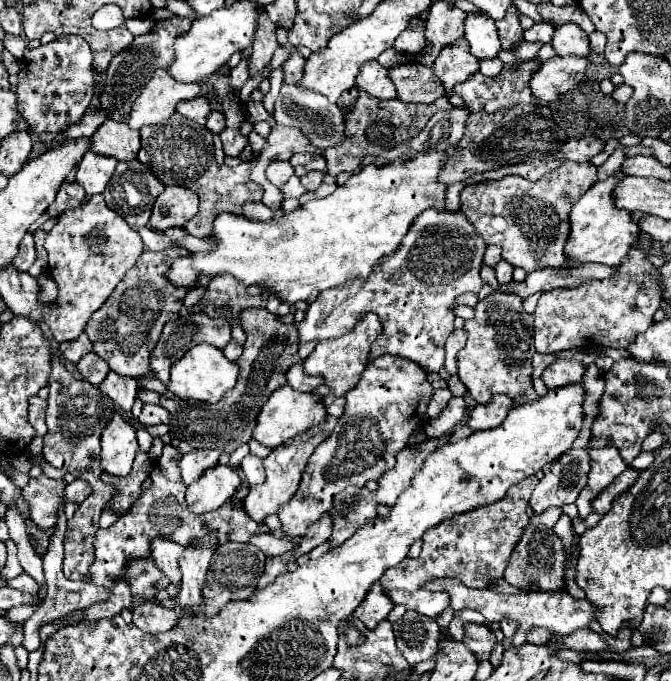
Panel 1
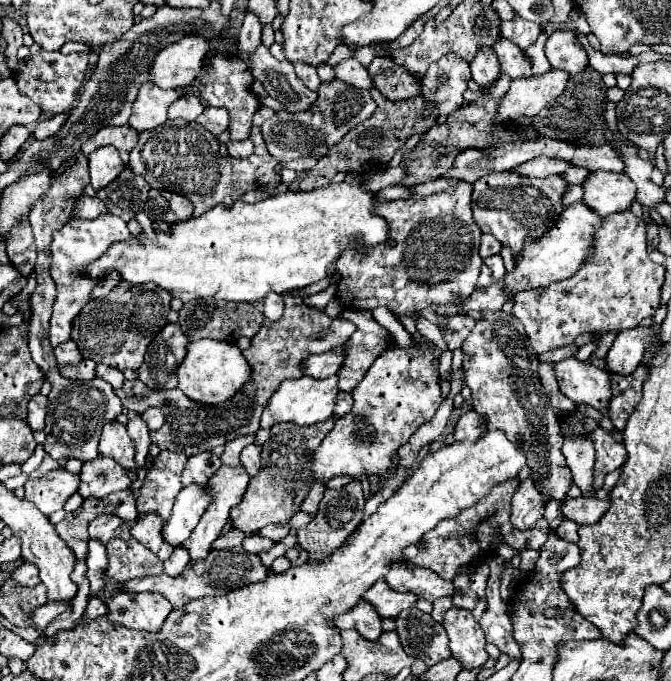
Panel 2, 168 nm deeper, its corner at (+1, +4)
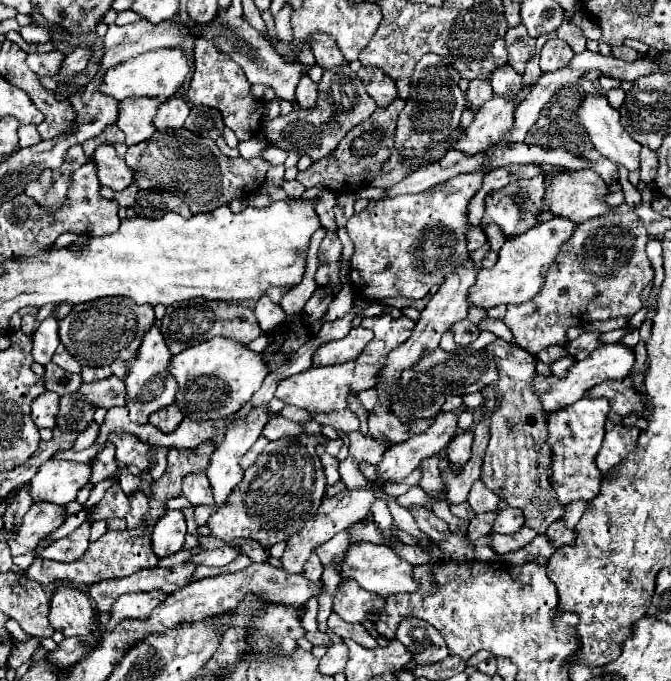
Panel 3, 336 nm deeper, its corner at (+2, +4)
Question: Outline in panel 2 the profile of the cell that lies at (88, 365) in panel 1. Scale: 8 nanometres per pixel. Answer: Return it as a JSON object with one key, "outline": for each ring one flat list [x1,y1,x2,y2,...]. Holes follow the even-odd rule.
{"outline":[[83,360,79,366,61,366,59,374,69,380,93,380,95,378,95,362]]}

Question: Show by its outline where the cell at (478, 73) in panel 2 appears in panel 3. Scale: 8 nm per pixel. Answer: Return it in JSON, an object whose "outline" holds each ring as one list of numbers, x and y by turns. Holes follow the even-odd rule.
{"outline":[[480,78,480,80,472,80,470,88,466,92,466,102,470,104,470,108,478,110,486,100,490,100,494,96,490,80,488,78]]}

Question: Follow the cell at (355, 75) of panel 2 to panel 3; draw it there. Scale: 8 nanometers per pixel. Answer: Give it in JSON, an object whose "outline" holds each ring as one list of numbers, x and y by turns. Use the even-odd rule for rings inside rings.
{"outline":[[316,34,316,42,312,44,312,52,316,56,316,64,322,66,324,70,332,70,336,66,348,64,346,58,340,54,336,42,328,38,328,34]]}

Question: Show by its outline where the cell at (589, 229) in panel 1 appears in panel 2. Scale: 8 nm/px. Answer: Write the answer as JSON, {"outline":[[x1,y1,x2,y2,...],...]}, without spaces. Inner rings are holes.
{"outline":[[575,202,569,208,565,208,563,214,559,214,553,228,545,232,545,238,539,238,537,242,525,242,525,250,521,250,521,254,515,254,515,268,507,272,501,280,503,290,517,294,533,288,545,288,553,282,561,282,573,276,591,256,591,234,601,222,603,218,589,210,583,202]]}

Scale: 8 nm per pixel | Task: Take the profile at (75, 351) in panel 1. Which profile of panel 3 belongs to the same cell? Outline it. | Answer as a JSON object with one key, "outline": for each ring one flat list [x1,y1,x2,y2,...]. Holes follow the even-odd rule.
{"outline":[[60,344,60,346,58,346,58,350,56,350,56,354,54,354,52,362,54,362,54,364,58,364,62,370,72,372,72,374,78,374,78,372,82,370,80,362,78,362,74,356,70,356,70,354,68,354,68,350,66,350,66,346,64,346,64,344]]}

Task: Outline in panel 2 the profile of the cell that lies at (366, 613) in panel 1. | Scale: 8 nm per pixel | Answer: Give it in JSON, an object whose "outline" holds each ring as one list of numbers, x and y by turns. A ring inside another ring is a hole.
{"outline":[[365,600,357,602,357,606,347,610,345,614,337,614,337,618,333,618,333,624,339,630,357,630,365,640,377,640,381,636,381,618]]}

